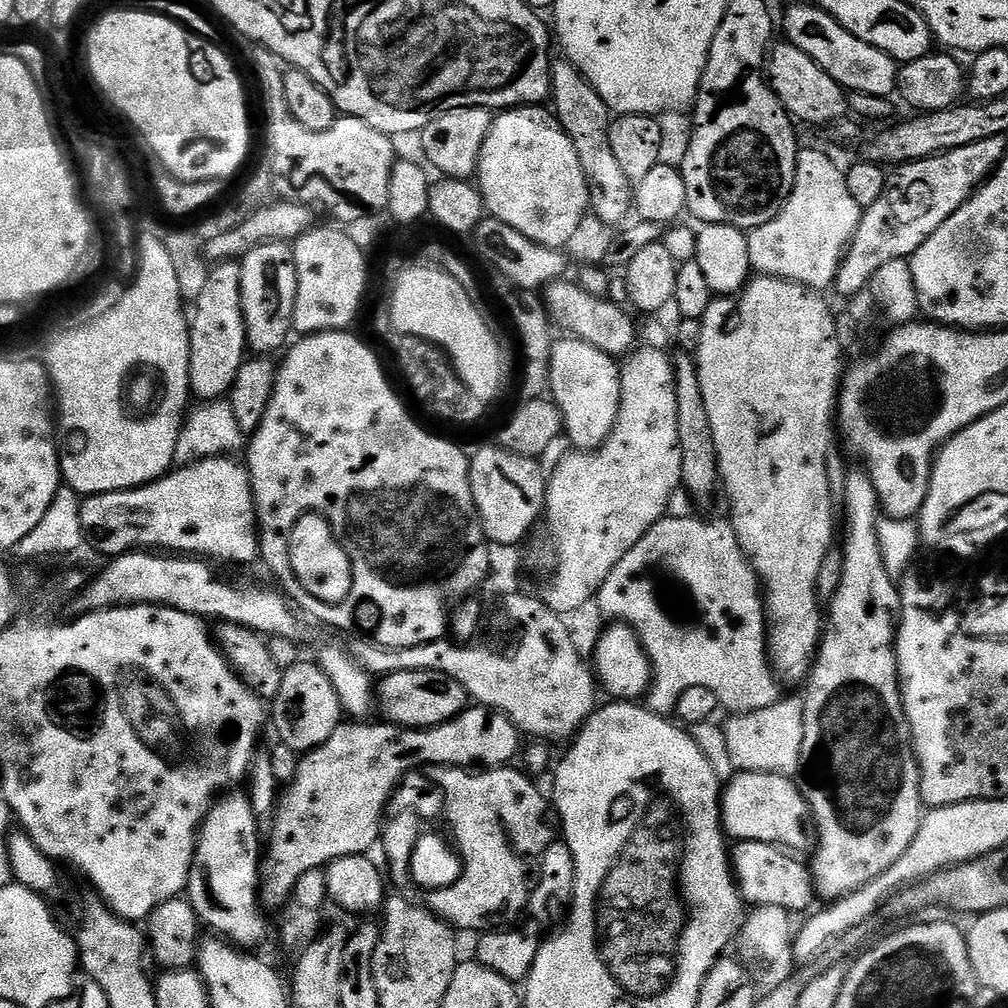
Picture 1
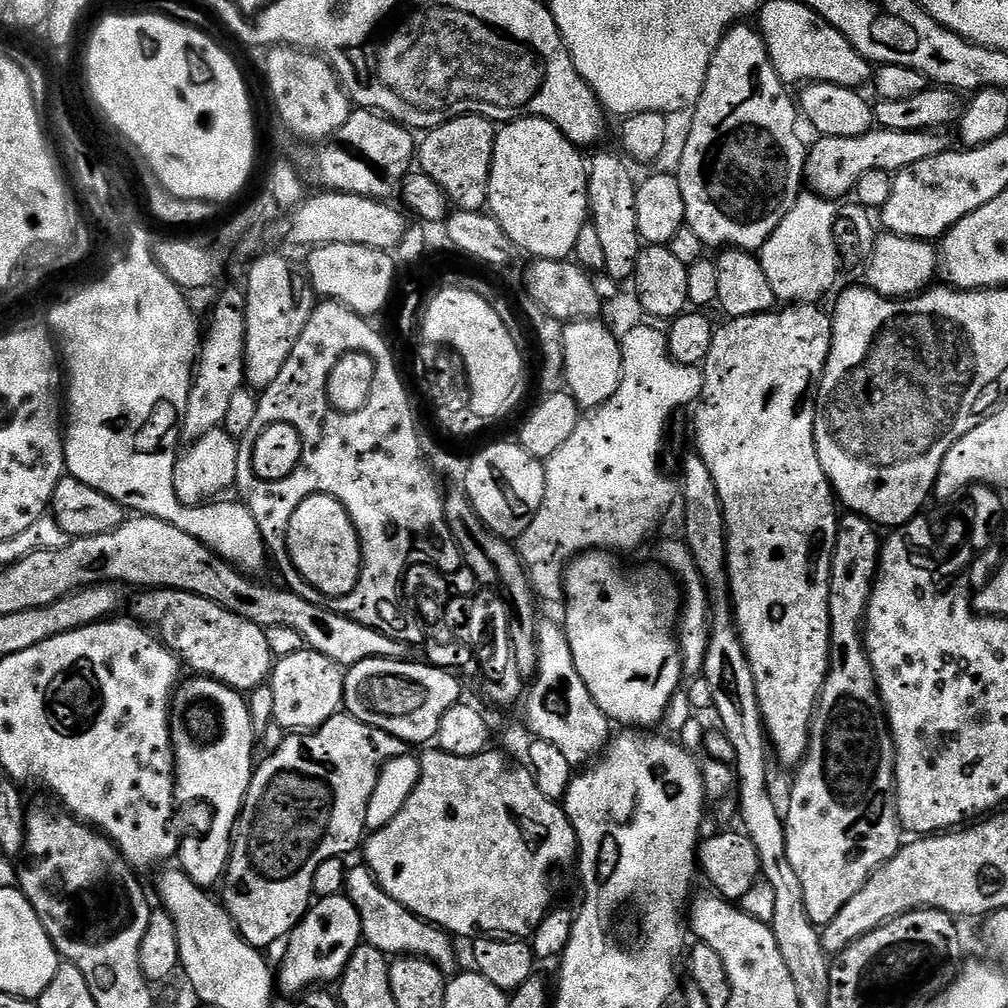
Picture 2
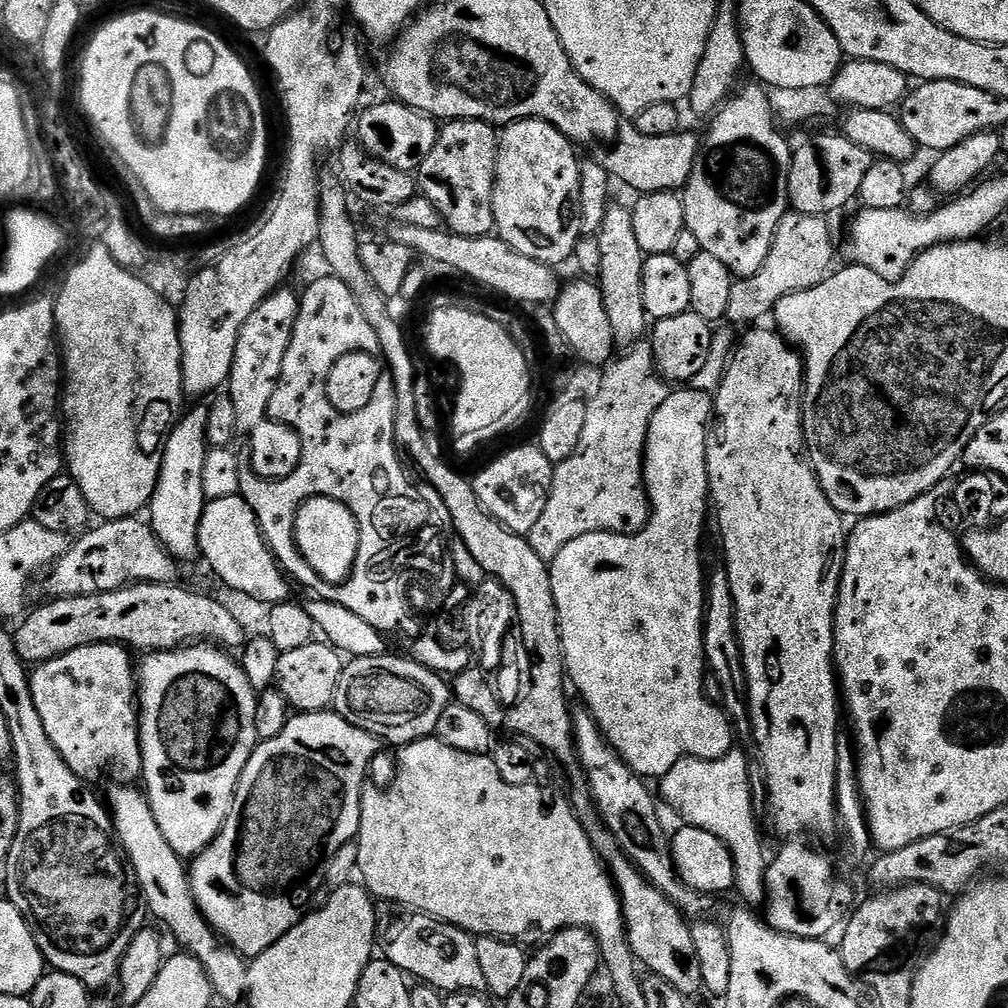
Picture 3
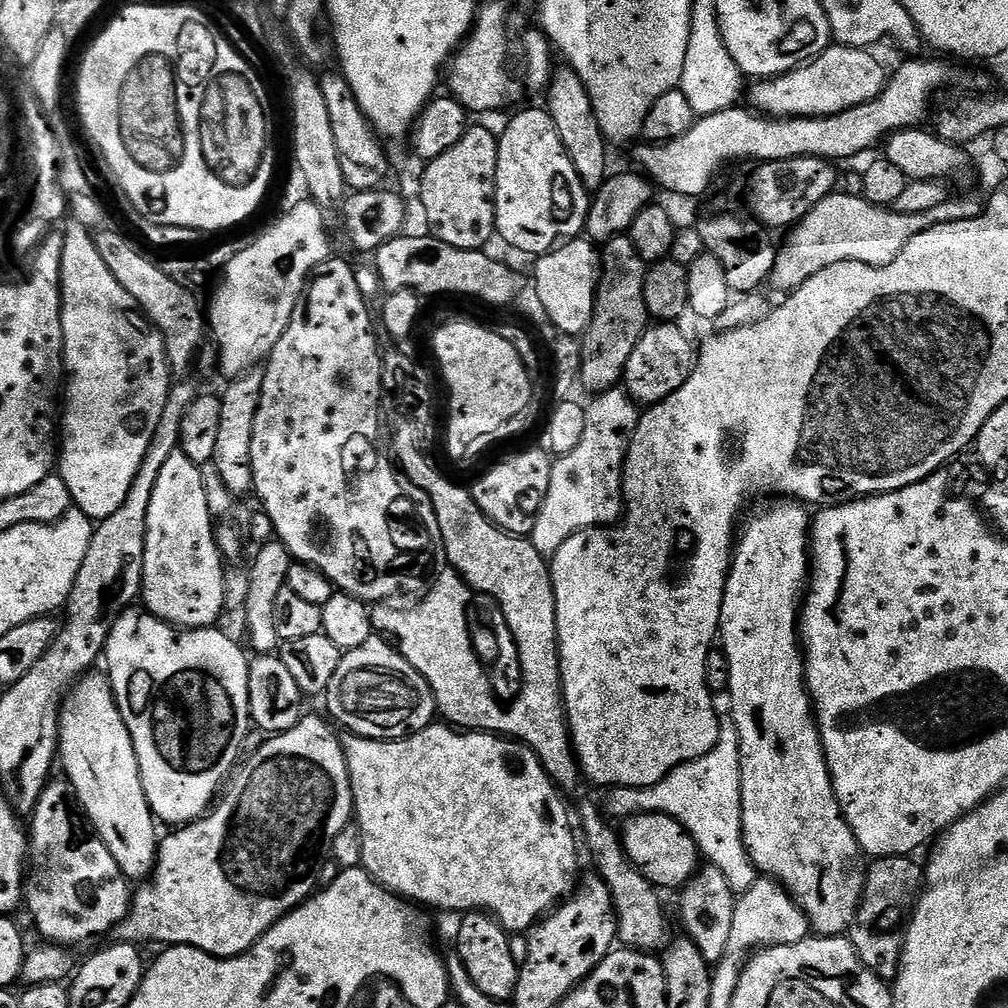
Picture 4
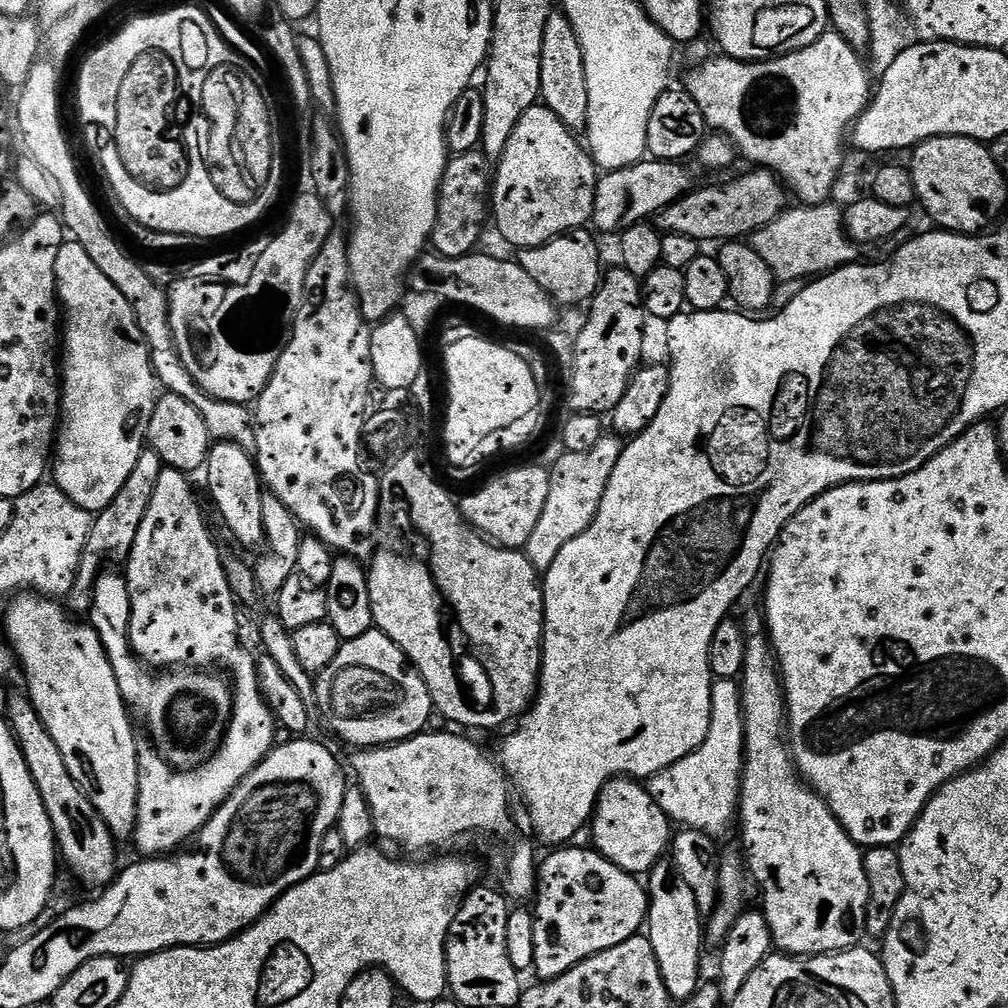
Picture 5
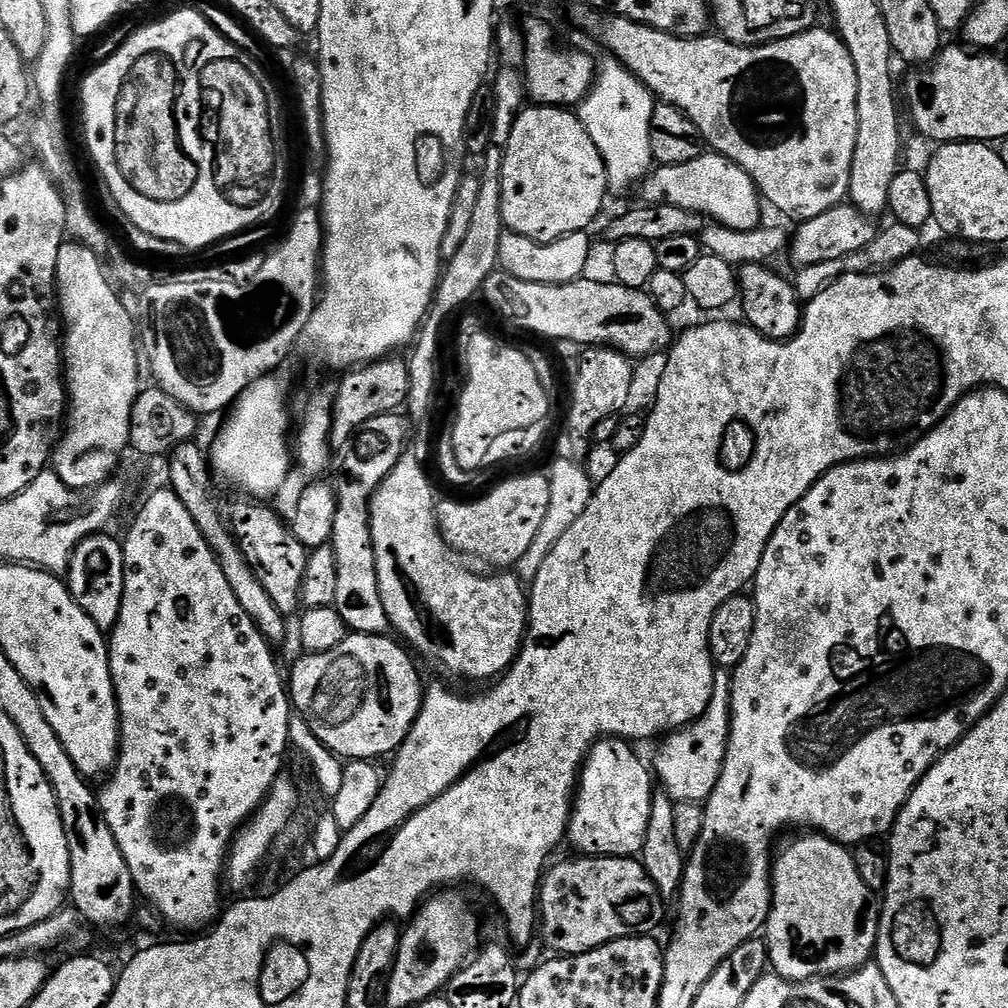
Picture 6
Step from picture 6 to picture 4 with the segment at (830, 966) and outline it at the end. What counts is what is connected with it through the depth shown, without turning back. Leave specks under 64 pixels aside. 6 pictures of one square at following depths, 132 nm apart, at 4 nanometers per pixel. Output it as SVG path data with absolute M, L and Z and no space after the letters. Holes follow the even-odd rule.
M776 502L773 508L760 512L748 524L748 529L739 533L734 544L732 568L728 572L726 590L722 598L722 614L720 615L719 643L722 645L724 657L730 666L730 686L726 693L732 699L730 719L736 723L740 739L740 789L742 790L742 830L744 845L748 856L752 859L757 873L771 878L782 885L792 896L792 901L808 916L811 931L816 936L842 936L851 929L856 911L860 909L860 899L864 893L864 873L866 856L860 851L860 844L854 838L850 826L840 809L838 798L834 794L832 775L826 762L826 754L822 746L820 728L816 725L816 714L812 711L812 698L808 695L808 682L804 679L804 654L800 638L800 613L806 589L810 583L810 512L800 502Z

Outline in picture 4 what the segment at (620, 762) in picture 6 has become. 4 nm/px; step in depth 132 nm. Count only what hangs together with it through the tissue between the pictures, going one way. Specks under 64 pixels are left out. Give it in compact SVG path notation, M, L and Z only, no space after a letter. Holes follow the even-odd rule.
M642 812L623 821L624 852L630 863L657 889L683 889L698 867L698 849L688 833L674 818L657 812Z

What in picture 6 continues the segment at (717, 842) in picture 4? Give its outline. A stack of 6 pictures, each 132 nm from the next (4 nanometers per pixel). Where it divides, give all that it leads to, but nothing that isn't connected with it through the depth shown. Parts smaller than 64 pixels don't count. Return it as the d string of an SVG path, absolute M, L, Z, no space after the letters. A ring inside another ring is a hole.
M728 682L720 683L713 683L710 706L706 711L687 728L667 733L662 740L664 745L656 752L655 779L676 804L703 805L714 786L718 786L718 778L726 762L732 725L732 685Z

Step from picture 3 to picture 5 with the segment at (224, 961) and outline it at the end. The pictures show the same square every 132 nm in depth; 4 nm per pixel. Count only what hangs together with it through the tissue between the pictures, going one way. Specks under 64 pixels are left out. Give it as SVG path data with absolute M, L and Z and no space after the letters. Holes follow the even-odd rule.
M39 594L17 595L6 611L6 640L28 675L26 695L50 730L50 738L58 742L70 778L102 814L113 836L131 837L136 831L138 806L138 739L132 733L133 717L118 690L114 666L110 666L99 634L91 623L79 624L63 603Z

